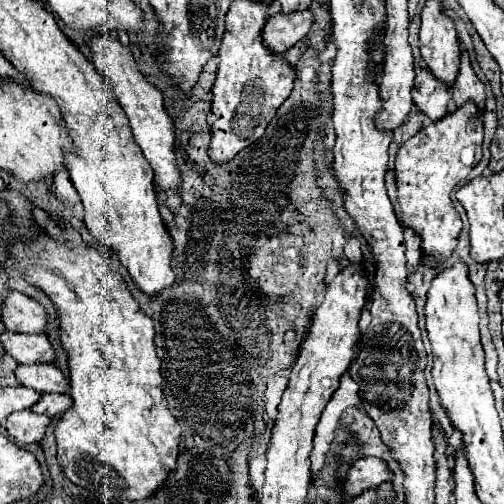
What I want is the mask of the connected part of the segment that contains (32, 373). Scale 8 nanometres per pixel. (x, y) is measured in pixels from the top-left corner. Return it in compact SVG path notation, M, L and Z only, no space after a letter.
M52 363L18 365L14 373L22 385L32 387L38 393L68 393L70 389L62 371Z

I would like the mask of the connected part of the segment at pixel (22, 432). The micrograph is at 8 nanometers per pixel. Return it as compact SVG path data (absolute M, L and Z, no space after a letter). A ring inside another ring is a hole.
M16 411L14 415L8 415L4 429L8 435L18 443L38 443L44 437L44 431L50 423L50 417L36 415L32 411Z

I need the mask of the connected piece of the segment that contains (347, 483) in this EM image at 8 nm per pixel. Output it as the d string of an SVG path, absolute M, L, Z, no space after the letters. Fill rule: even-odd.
M364 457L364 459L358 459L350 465L340 489L346 497L356 497L364 489L378 487L380 483L390 481L390 479L392 479L392 473L388 471L388 465L382 459Z

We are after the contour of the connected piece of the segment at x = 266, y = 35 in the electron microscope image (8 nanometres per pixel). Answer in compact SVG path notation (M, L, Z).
M296 11L290 15L276 13L262 27L262 43L266 43L270 51L280 55L298 41L302 41L310 27L312 27L310 11Z

